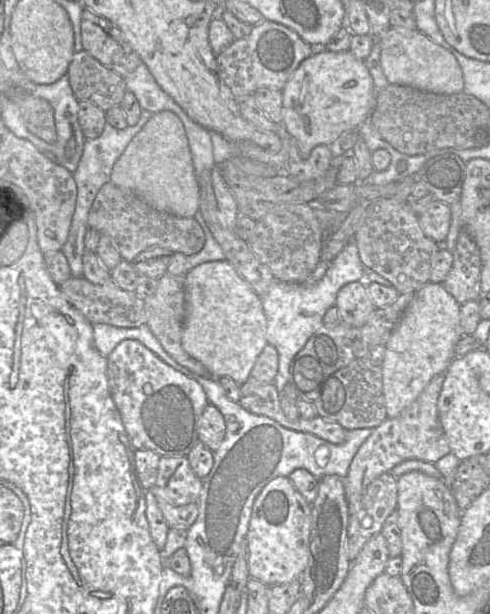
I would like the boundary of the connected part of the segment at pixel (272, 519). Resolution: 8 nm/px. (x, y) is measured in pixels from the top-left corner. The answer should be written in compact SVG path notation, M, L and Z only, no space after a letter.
M288 477L267 483L253 504L246 536L249 575L267 586L301 578L310 559L311 505L295 489Z

